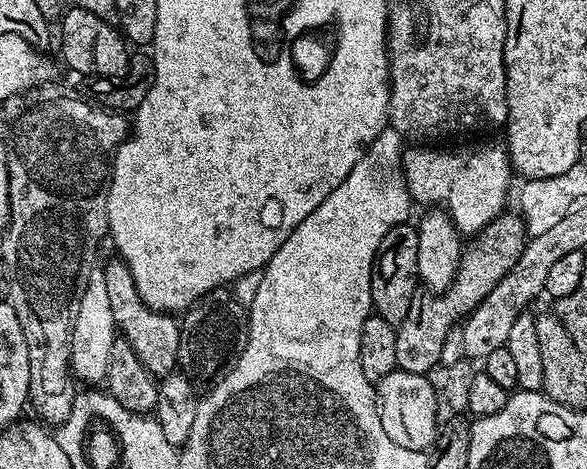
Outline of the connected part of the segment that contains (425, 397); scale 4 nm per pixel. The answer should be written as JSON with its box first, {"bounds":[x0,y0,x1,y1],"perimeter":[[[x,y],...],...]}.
{"bounds":[376,371,438,452],"perimeter":[[[394,371],[386,374],[376,385],[376,409],[382,418],[382,430],[390,442],[406,446],[406,450],[424,452],[431,449],[438,439],[438,420],[436,408],[438,397],[435,383],[427,375]]]}

